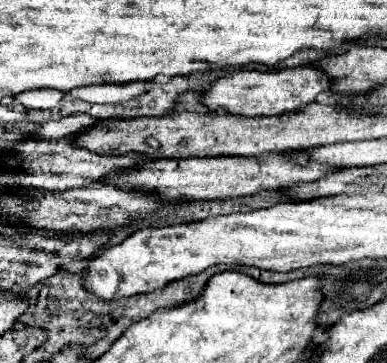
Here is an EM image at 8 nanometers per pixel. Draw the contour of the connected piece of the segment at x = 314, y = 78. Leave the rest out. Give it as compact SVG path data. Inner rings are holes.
M314 66L282 70L238 70L214 80L208 90L200 94L200 102L208 110L226 110L240 116L272 116L298 110L314 102L314 98L326 90L330 90L330 80L320 68Z

